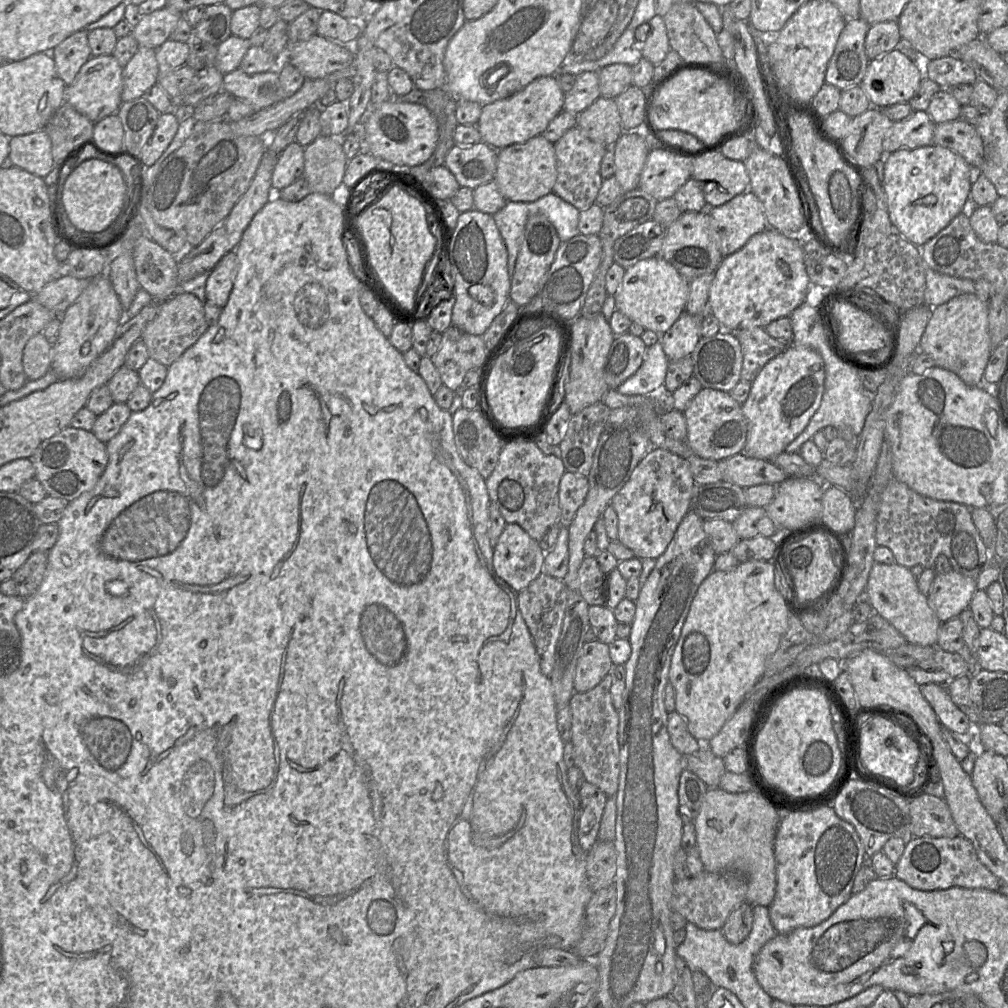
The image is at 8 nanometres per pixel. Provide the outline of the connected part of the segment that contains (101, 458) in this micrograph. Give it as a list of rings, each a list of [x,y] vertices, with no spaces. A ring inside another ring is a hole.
[[[68,426],[44,440],[28,459],[35,468],[35,478],[41,482],[47,496],[72,501],[94,488],[106,468],[108,453],[106,444],[92,431]]]

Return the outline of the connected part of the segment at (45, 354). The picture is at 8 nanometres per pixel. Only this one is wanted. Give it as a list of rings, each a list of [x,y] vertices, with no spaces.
[[[43,332],[28,340],[24,348],[22,361],[27,380],[37,380],[51,370],[52,345]]]

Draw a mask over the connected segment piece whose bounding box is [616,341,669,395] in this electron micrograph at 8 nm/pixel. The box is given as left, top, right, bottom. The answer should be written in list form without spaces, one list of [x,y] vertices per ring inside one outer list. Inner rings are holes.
[[[661,342],[646,348],[640,368],[616,389],[623,395],[643,395],[662,391],[669,366]]]

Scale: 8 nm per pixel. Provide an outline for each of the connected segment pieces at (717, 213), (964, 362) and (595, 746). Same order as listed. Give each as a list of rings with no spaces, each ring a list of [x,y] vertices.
[[[750,190],[720,206],[708,207],[708,212],[717,225],[723,257],[733,254],[753,235],[769,228],[764,206]]]
[[[967,293],[955,296],[946,303],[933,307],[918,349],[928,354],[933,359],[935,366],[955,373],[967,386],[984,386],[983,373],[991,355],[988,303],[981,301],[975,293]]]
[[[611,672],[593,689],[584,692],[574,692],[569,707],[571,710],[571,742],[573,744],[574,763],[584,775],[588,783],[596,785],[606,796],[613,797],[619,788],[619,714],[614,708],[611,695]]]

